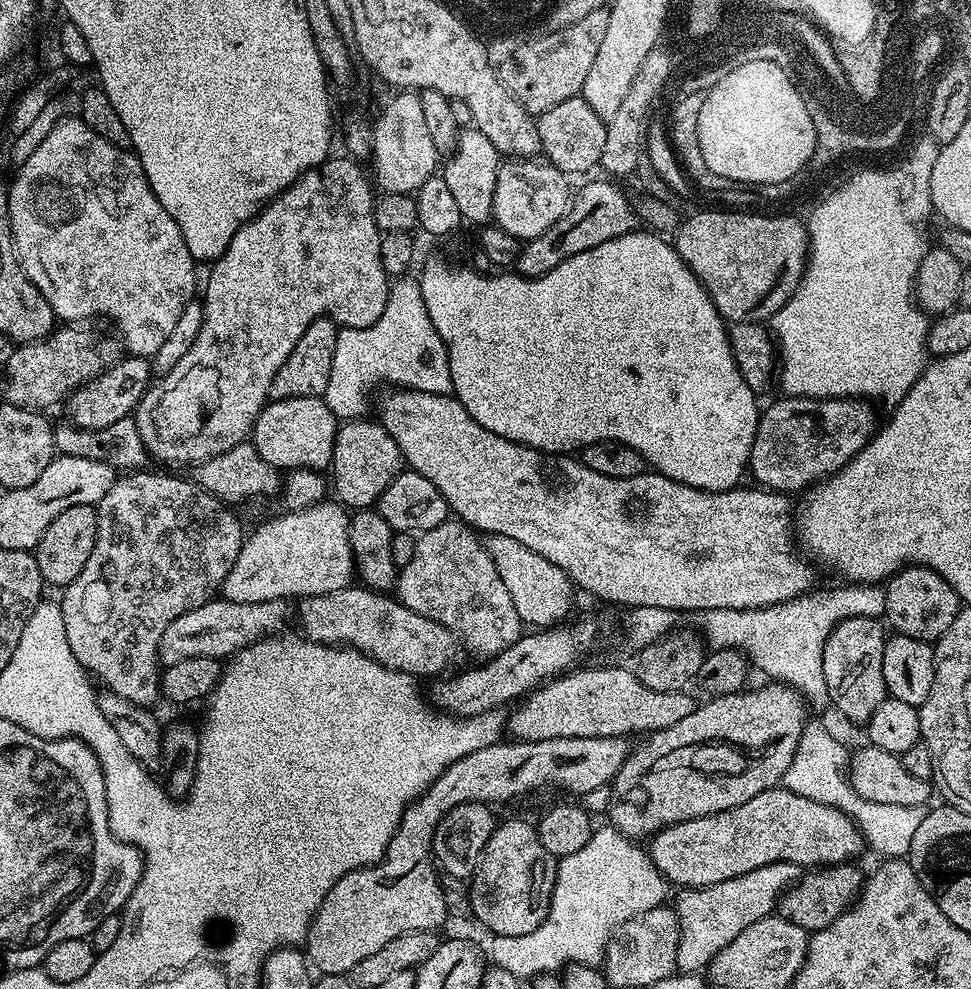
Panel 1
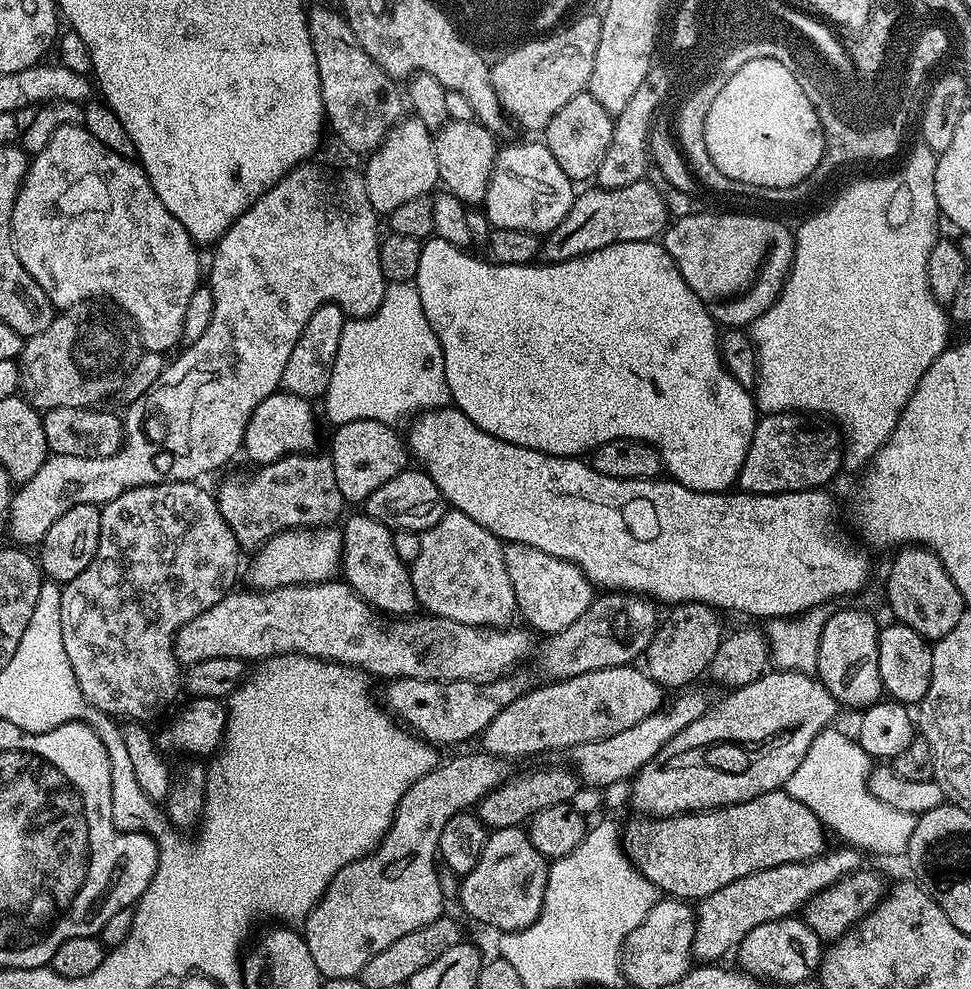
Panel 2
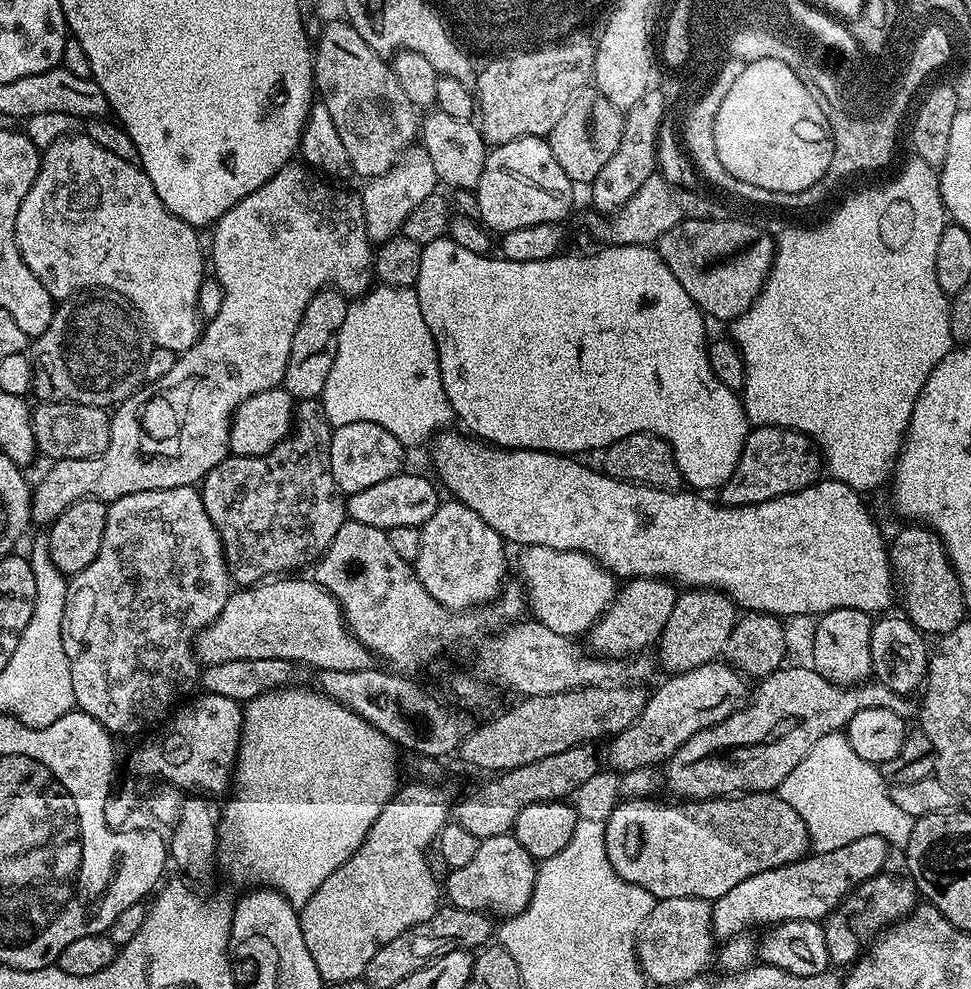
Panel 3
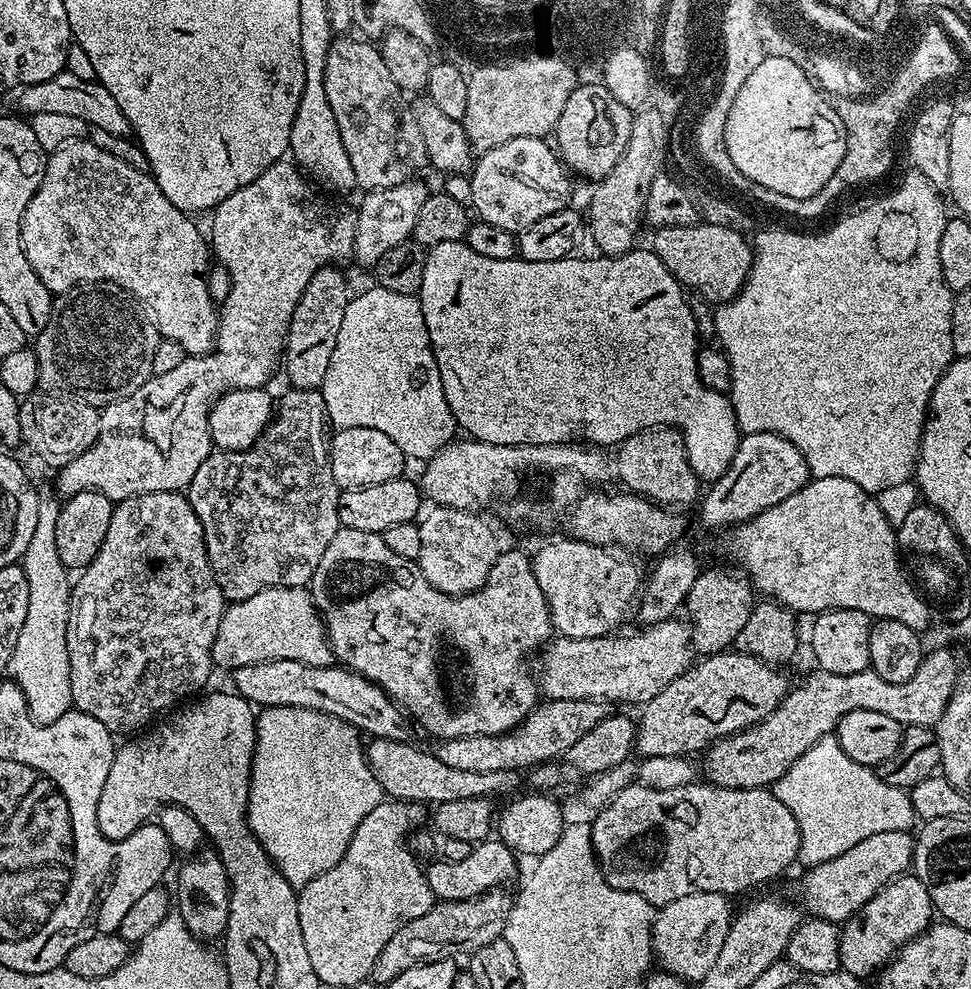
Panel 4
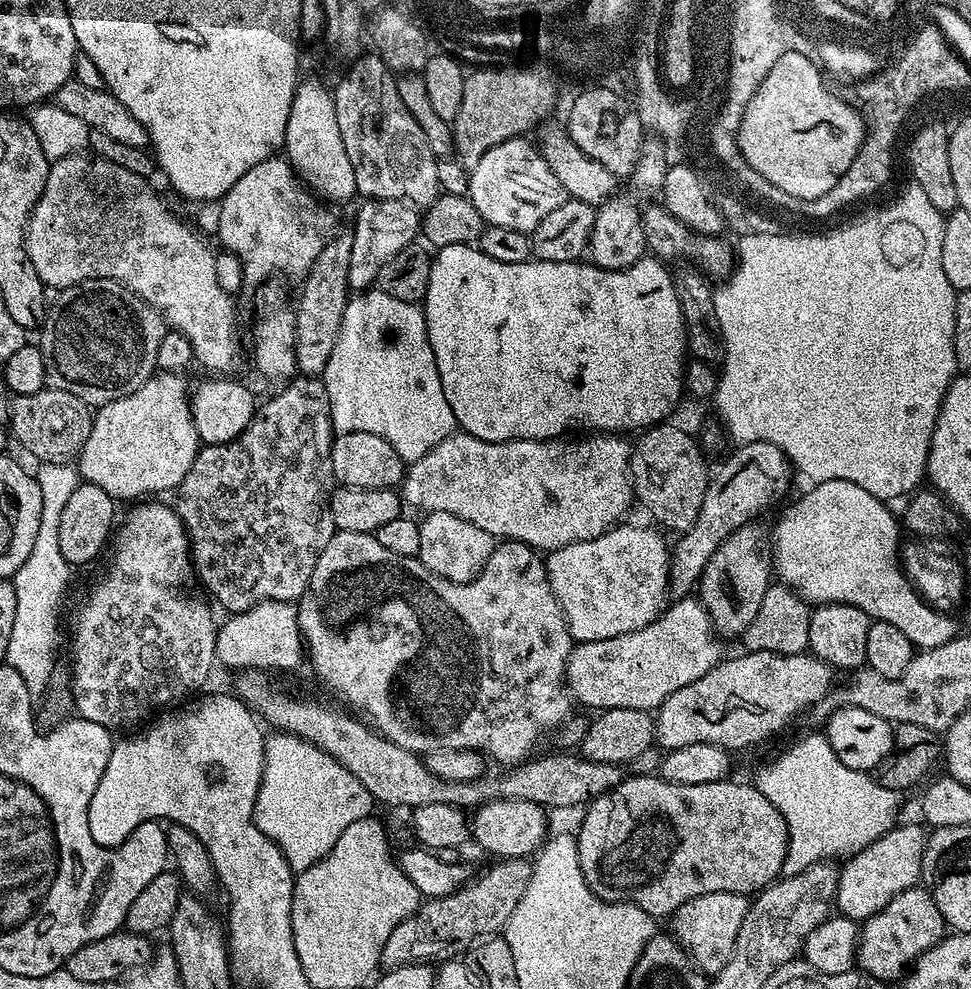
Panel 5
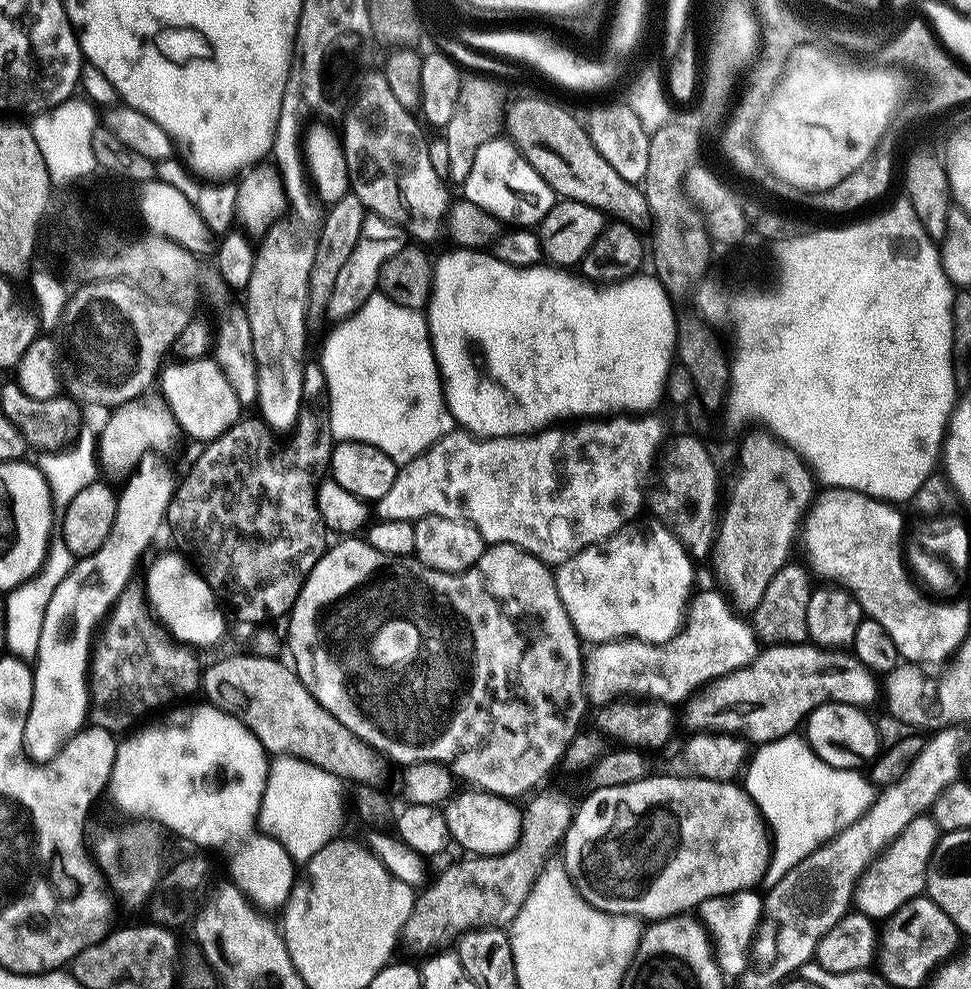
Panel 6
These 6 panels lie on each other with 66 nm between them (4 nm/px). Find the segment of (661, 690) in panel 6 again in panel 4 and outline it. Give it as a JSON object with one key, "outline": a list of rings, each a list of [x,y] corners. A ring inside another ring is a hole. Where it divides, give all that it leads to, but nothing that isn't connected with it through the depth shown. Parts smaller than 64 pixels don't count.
{"outline":[[[680,618],[639,629],[637,636],[609,634],[598,638],[557,635],[539,653],[538,688],[550,700],[617,700],[643,706],[694,663],[692,629]]]}

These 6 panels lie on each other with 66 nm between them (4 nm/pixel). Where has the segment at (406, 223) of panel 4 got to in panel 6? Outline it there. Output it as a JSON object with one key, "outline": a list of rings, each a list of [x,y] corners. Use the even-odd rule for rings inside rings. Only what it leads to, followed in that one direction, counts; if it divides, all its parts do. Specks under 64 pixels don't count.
{"outline":[[[371,214],[365,215],[362,222],[362,234],[358,238],[358,246],[354,246],[354,254],[350,254],[350,258],[346,258],[346,263],[342,265],[342,270],[338,273],[338,279],[334,284],[334,294],[330,296],[330,302],[328,303],[327,315],[329,317],[333,316],[333,321],[336,322],[345,320],[347,316],[353,316],[368,299],[377,295],[380,287],[380,271],[382,266],[386,266],[386,258],[394,258],[394,254],[398,254],[398,250],[405,247],[406,232],[397,221]]]}

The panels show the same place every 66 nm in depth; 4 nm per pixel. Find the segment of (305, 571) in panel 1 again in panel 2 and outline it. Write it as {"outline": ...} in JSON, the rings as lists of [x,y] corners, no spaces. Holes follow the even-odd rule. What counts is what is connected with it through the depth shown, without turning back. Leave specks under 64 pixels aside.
{"outline":[[[339,527],[293,528],[290,532],[279,532],[265,544],[255,549],[252,561],[247,561],[247,587],[252,590],[269,592],[295,584],[327,584],[340,572],[342,554],[342,532]]]}

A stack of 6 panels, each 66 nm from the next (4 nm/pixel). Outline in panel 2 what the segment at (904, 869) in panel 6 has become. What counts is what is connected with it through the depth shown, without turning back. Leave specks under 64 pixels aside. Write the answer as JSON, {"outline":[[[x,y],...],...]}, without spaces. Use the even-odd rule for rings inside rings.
{"outline":[[[840,846],[837,852],[831,850],[815,856],[813,860],[803,864],[779,864],[766,870],[758,870],[754,874],[746,874],[746,878],[738,878],[730,882],[730,886],[722,886],[722,890],[714,890],[714,894],[704,897],[695,905],[696,933],[692,943],[692,954],[700,962],[720,962],[724,955],[735,953],[742,938],[754,930],[754,926],[762,926],[762,922],[774,922],[799,913],[810,898],[814,898],[822,890],[826,890],[843,876],[861,871],[861,849],[851,846]]]}

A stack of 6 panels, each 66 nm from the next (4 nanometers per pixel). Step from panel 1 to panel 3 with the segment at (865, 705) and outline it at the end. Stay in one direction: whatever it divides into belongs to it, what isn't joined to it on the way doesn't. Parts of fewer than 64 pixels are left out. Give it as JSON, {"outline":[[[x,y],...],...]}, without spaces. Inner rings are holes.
{"outline":[[[857,608],[830,610],[815,621],[816,629],[812,632],[811,667],[822,678],[841,688],[851,688],[863,684],[872,676],[872,659],[870,658],[870,634],[874,620],[869,613]]]}

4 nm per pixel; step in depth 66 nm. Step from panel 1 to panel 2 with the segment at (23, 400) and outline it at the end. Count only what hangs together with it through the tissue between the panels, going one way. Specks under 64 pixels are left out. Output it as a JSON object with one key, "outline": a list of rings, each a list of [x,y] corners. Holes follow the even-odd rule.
{"outline":[[[103,298],[84,300],[53,315],[50,326],[42,334],[34,334],[24,341],[18,357],[20,365],[20,392],[25,400],[37,410],[56,407],[89,408],[102,404],[107,396],[121,391],[125,380],[136,369],[137,362],[146,349],[140,343],[136,323],[113,301]]]}

